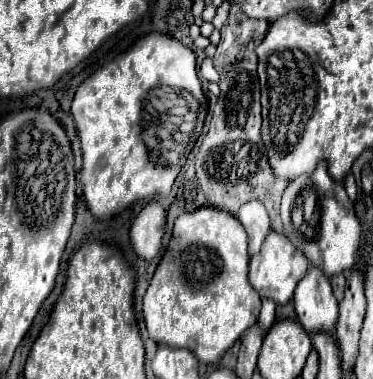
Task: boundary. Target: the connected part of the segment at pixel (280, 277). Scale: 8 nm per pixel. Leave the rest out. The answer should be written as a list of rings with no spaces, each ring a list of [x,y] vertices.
[[[270,232],[266,242],[262,244],[262,250],[250,258],[250,284],[254,286],[254,290],[262,296],[262,298],[270,298],[278,304],[286,304],[292,300],[294,296],[294,288],[296,284],[304,278],[306,270],[308,270],[310,262],[308,258],[284,236],[278,232]]]

